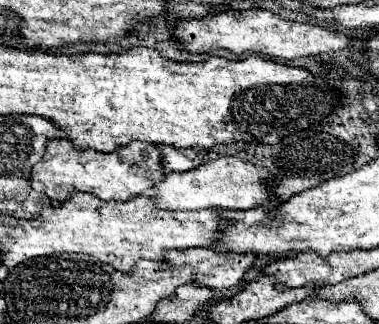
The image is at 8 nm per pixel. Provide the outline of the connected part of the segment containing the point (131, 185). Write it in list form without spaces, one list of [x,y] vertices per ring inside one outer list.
[[[61,138],[45,144],[41,162],[37,162],[29,174],[29,184],[33,184],[33,190],[51,200],[67,200],[73,192],[89,192],[101,200],[129,200],[151,188],[153,182],[163,176],[161,152],[155,144],[131,142],[129,146],[105,154],[89,148],[75,148],[69,140]]]

